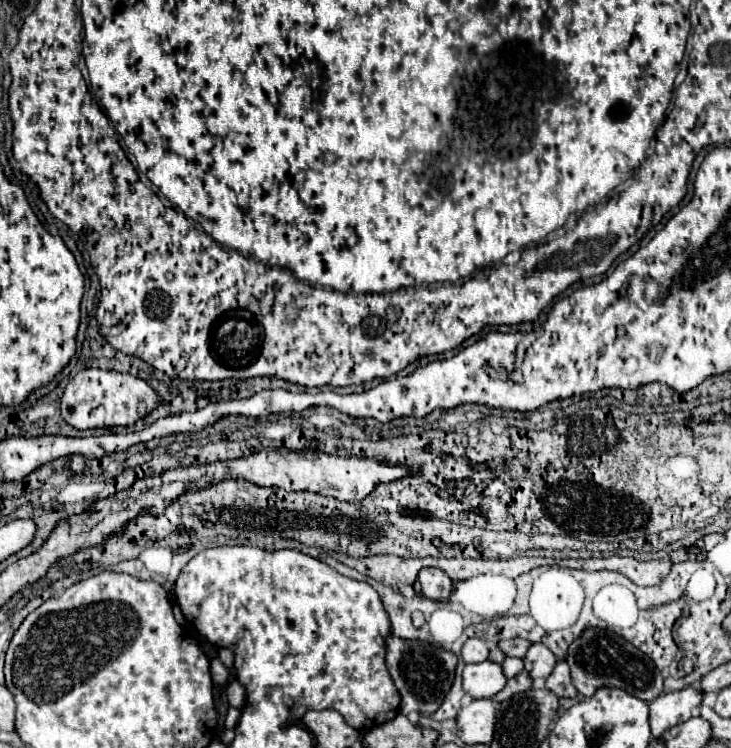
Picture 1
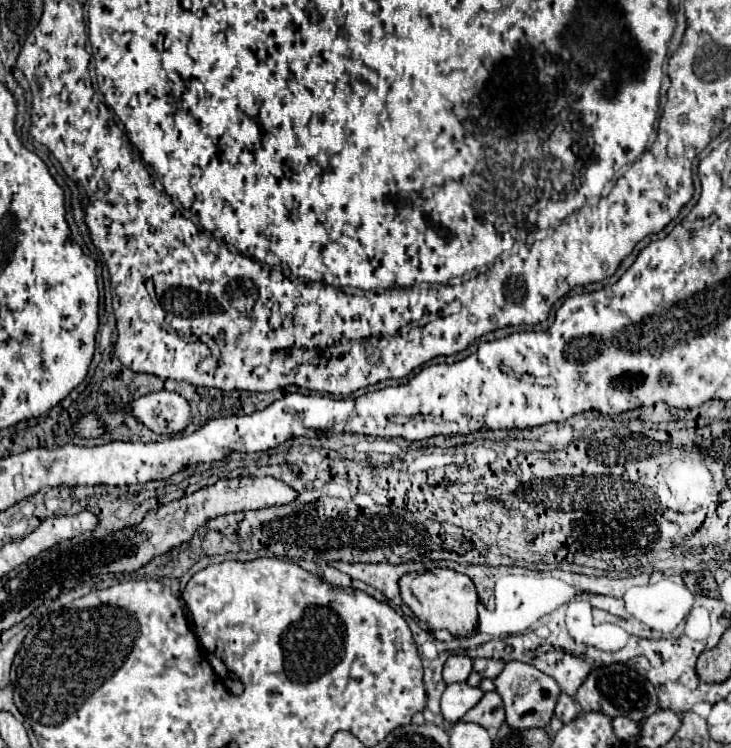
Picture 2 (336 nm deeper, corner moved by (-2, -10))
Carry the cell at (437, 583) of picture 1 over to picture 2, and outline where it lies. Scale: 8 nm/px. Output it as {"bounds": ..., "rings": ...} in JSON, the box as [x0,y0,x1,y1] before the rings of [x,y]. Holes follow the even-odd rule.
{"bounds":[399,568,477,636],"rings":[[[435,568],[427,572],[411,572],[399,580],[401,598],[413,610],[413,614],[427,622],[431,630],[449,630],[453,636],[465,636],[477,624],[477,592],[465,574],[459,574],[449,568]]]}

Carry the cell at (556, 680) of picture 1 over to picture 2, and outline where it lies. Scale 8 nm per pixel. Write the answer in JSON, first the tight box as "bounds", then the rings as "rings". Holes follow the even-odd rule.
{"bounds":[555,694,579,724],"rings":[[[561,694],[559,700],[557,700],[557,706],[555,706],[555,716],[557,716],[563,724],[567,724],[567,722],[571,722],[571,718],[575,718],[577,714],[579,714],[579,706],[577,706],[575,698],[571,698],[571,696],[567,696],[567,694]]]}

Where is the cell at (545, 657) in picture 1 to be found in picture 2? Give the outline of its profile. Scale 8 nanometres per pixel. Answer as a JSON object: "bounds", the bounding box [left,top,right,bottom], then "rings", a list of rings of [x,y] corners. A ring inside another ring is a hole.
{"bounds":[495,662,561,730],"rings":[[[507,662],[503,672],[495,678],[495,692],[503,698],[507,724],[519,730],[523,728],[545,728],[553,716],[553,708],[561,694],[555,678],[537,670],[525,662]]]}

